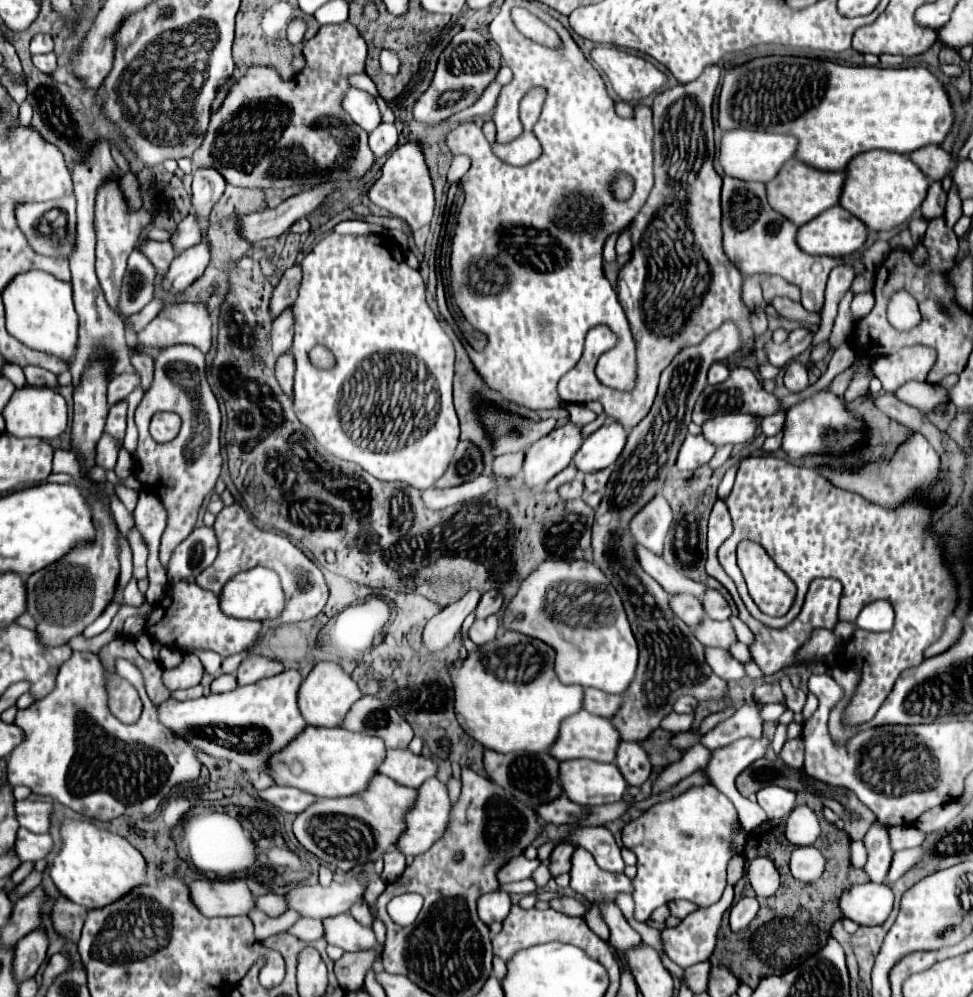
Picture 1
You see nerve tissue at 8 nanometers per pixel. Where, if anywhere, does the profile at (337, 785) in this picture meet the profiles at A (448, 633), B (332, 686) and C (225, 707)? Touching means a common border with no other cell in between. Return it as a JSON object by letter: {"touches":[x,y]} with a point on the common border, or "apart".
{"A":"apart","B":{"touches":[322,726]},"C":{"touches":[284,747]}}

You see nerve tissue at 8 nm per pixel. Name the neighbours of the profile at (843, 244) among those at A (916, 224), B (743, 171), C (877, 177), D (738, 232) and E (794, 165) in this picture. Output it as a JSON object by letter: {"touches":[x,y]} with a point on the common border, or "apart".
{"A":"apart","B":"apart","C":{"touches":[854,215]},"D":{"touches":[810,253]},"E":{"touches":[817,215]}}

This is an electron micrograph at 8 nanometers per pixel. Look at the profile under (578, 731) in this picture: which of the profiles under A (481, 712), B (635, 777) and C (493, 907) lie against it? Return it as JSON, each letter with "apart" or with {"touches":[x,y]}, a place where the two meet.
{"A":{"touches":[560,727]},"B":{"touches":[616,751]},"C":"apart"}

